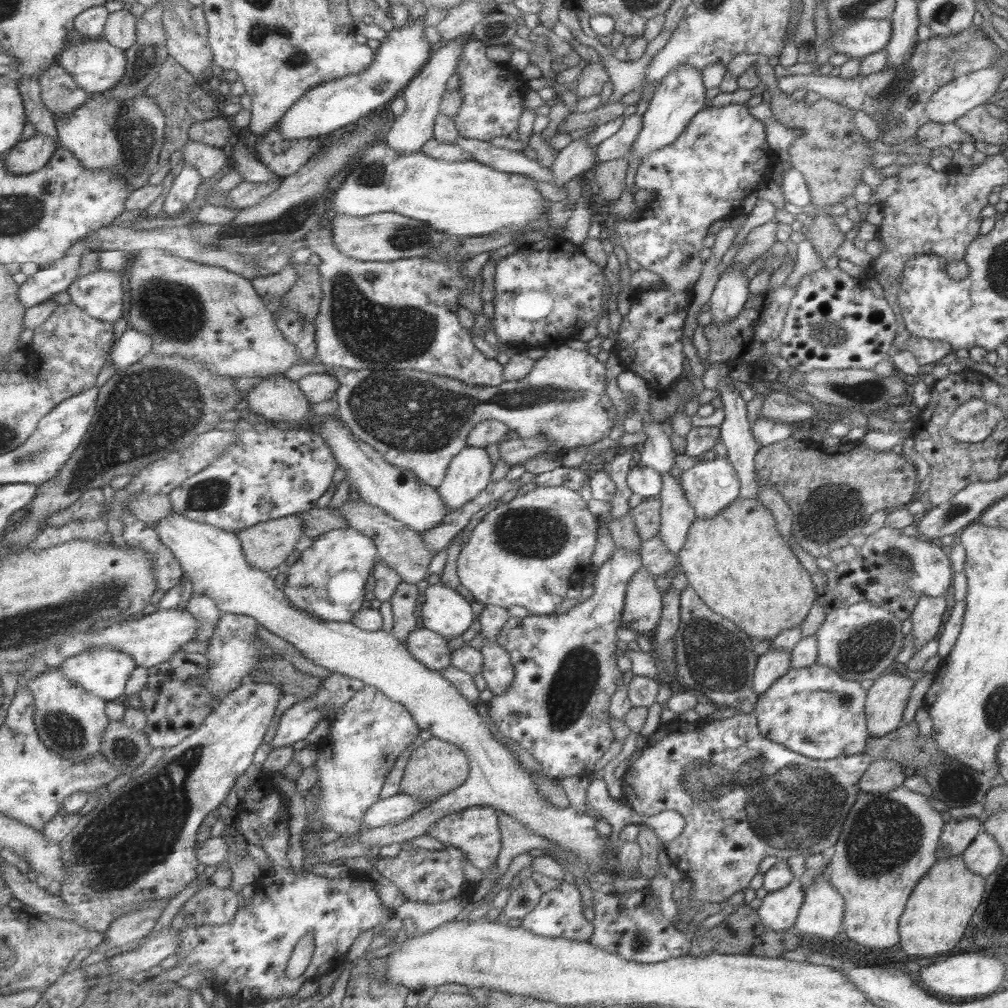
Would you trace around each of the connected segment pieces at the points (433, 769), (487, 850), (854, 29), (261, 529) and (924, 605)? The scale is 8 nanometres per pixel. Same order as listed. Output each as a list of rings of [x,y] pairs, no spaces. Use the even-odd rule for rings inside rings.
[[[432,737],[431,740],[425,742],[413,752],[400,790],[410,794],[410,796],[418,796],[424,802],[435,802],[445,794],[464,786],[468,782],[472,771],[470,757],[460,746]]]
[[[471,807],[466,811],[452,813],[440,820],[428,834],[438,838],[444,844],[450,843],[466,851],[471,862],[484,870],[485,878],[494,878],[498,874],[498,856],[502,854],[502,832],[500,831],[500,813],[494,807]]]
[[[860,19],[844,29],[831,29],[828,44],[836,54],[848,54],[852,58],[864,58],[888,45],[892,37],[891,19]]]
[[[292,515],[246,528],[238,536],[242,539],[250,564],[270,571],[286,564],[304,534],[304,517]]]
[[[921,596],[911,614],[913,627],[911,634],[917,639],[914,641],[914,650],[920,650],[929,640],[940,634],[940,626],[944,622],[944,612],[948,604],[946,596]]]

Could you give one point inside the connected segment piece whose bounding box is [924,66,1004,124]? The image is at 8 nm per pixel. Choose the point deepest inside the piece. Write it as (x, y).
(965, 93)

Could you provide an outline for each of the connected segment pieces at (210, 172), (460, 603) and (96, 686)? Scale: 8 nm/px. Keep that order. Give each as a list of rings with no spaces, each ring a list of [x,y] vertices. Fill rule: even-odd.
[[[191,139],[182,152],[185,165],[196,167],[204,178],[218,176],[232,162],[232,157],[223,148],[198,140]]]
[[[439,582],[424,585],[423,593],[427,597],[423,605],[423,626],[446,636],[458,638],[464,636],[476,622],[472,602],[464,598],[458,590]]]
[[[90,648],[78,656],[72,656],[61,667],[69,680],[87,692],[104,698],[106,701],[121,702],[126,697],[126,688],[132,672],[138,668],[137,660],[122,648]]]

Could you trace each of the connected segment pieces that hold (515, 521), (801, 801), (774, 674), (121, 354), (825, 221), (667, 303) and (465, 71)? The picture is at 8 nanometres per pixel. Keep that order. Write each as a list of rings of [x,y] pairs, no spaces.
[[[566,486],[538,487],[533,491],[524,493],[524,495],[516,496],[512,501],[508,501],[508,503],[498,505],[479,522],[471,534],[468,545],[464,546],[461,550],[458,560],[458,574],[461,584],[467,587],[478,602],[485,604],[485,606],[496,604],[506,608],[512,608],[514,605],[518,605],[530,609],[534,615],[554,615],[556,614],[554,612],[558,610],[558,606],[568,598],[570,588],[579,586],[582,582],[582,572],[590,570],[593,562],[594,548],[597,548],[596,538],[600,538],[598,520],[588,510],[586,502],[582,500],[582,493],[580,491],[572,490],[572,488]]]
[[[737,712],[733,718],[728,718],[727,720],[685,722],[678,719],[662,723],[660,728],[648,739],[648,743],[642,750],[642,756],[629,764],[629,769],[621,780],[622,798],[626,799],[628,805],[637,814],[653,816],[664,810],[674,810],[683,817],[685,827],[673,841],[670,841],[665,846],[666,854],[668,854],[671,864],[685,872],[686,880],[691,882],[692,900],[717,903],[722,902],[724,898],[730,898],[732,894],[736,894],[740,890],[746,891],[749,888],[750,880],[754,878],[754,875],[759,870],[760,861],[764,860],[766,856],[776,856],[779,860],[786,861],[788,858],[792,858],[792,856],[798,856],[798,854],[807,857],[834,846],[836,840],[838,840],[838,834],[840,834],[843,822],[846,821],[861,790],[859,788],[860,779],[873,761],[873,758],[865,753],[854,756],[842,756],[830,760],[816,760],[797,754],[785,748],[782,744],[767,740],[759,732],[756,716],[742,712]]]
[[[770,648],[763,655],[758,656],[752,678],[754,692],[758,697],[778,678],[785,676],[791,670],[791,660],[792,652],[780,652],[776,648]]]
[[[131,327],[115,344],[111,359],[118,368],[117,371],[123,371],[126,367],[138,364],[154,350],[154,346],[155,341],[152,336]]]
[[[762,60],[756,65],[756,72],[760,76],[761,81],[767,85],[766,89],[771,94],[771,100],[769,101],[771,106],[771,111],[775,119],[782,123],[788,128],[799,128],[802,129],[802,134],[797,137],[789,148],[790,160],[793,168],[799,170],[806,178],[809,192],[811,193],[811,203],[813,203],[818,212],[816,217],[813,218],[813,224],[809,227],[804,235],[805,240],[808,240],[814,250],[822,261],[828,261],[830,258],[834,257],[837,253],[839,247],[845,242],[845,234],[836,226],[836,221],[834,216],[830,213],[830,208],[833,205],[837,205],[844,201],[844,199],[853,196],[855,192],[856,185],[862,183],[862,170],[871,166],[872,159],[874,155],[874,149],[866,142],[860,134],[860,130],[856,124],[854,124],[854,109],[844,106],[843,104],[838,104],[834,100],[828,100],[826,98],[820,98],[815,103],[808,105],[806,100],[796,100],[791,95],[785,94],[780,90],[774,73],[774,67],[770,61]]]
[[[744,103],[702,108],[698,114],[694,115],[694,118],[690,120],[690,124],[687,124],[686,128],[684,128],[684,132],[682,132],[672,144],[666,144],[666,146],[662,146],[662,148],[658,148],[658,150],[646,154],[646,158],[642,158],[642,161],[640,161],[640,165],[637,168],[635,175],[635,184],[638,185],[639,189],[653,190],[656,192],[656,200],[654,200],[650,206],[644,208],[646,210],[646,218],[637,220],[616,218],[614,222],[614,234],[612,234],[612,237],[614,237],[614,241],[618,243],[618,246],[621,246],[626,250],[629,259],[636,261],[642,268],[654,272],[662,280],[662,283],[660,288],[637,291],[632,295],[632,305],[629,313],[622,318],[622,324],[615,337],[615,346],[612,352],[619,357],[619,362],[624,370],[632,371],[648,381],[648,385],[654,390],[655,396],[660,396],[670,389],[673,389],[674,382],[679,380],[680,373],[684,371],[684,358],[686,356],[684,355],[682,347],[683,331],[685,328],[686,317],[688,317],[688,307],[690,307],[693,298],[694,288],[696,288],[696,282],[699,280],[700,274],[702,273],[704,262],[700,259],[700,251],[704,248],[703,241],[706,235],[708,235],[708,228],[715,221],[722,221],[728,214],[732,214],[732,211],[742,204],[749,194],[756,193],[761,186],[769,182],[773,178],[771,169],[774,162],[777,162],[777,159],[773,150],[768,145],[768,141],[766,141],[766,125],[748,112],[748,107]]]
[[[473,38],[468,40],[466,50],[460,56],[458,75],[462,75],[462,93],[464,93],[464,106],[456,116],[462,136],[469,139],[480,139],[492,142],[498,136],[511,136],[520,128],[520,118],[524,114],[522,97],[530,88],[530,82],[524,78],[521,62],[513,64],[500,63],[488,58],[488,44]]]

